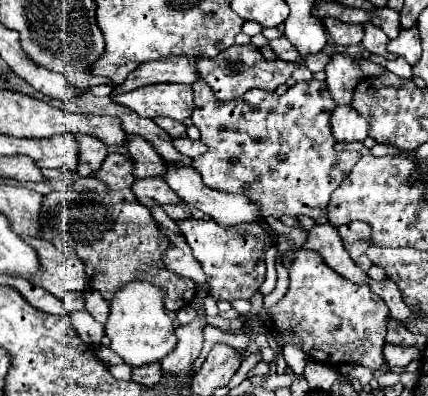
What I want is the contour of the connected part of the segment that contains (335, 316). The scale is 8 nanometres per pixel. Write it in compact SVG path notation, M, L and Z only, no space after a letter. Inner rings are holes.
M286 251L282 263L290 273L290 287L284 299L270 311L274 333L280 335L284 329L294 331L294 343L308 357L334 369L346 363L358 363L372 371L388 371L382 359L388 317L386 303L374 297L366 283L356 285L338 275L314 251Z

